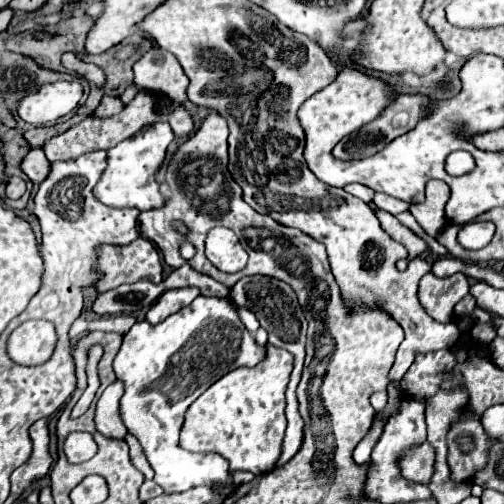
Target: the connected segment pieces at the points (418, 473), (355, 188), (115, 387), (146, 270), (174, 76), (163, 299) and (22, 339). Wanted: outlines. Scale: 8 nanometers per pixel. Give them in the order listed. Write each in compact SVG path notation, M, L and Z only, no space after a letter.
M421 444L413 452L407 452L407 456L403 456L403 460L401 460L401 472L403 472L403 476L407 476L407 480L429 484L429 478L433 474L431 446Z
M359 183L348 184L344 187L344 189L350 194L353 194L359 199L363 200L367 204L372 202L375 195L375 192L371 188Z
M115 380L113 384L109 384L99 402L97 402L97 412L95 412L95 424L97 424L97 430L103 434L103 436L109 436L109 438L124 439L125 438L125 424L121 422L121 416L119 416L119 400L121 400L121 394L123 394L123 386L121 386L121 380Z
M137 238L127 246L101 246L99 268L103 272L103 278L95 284L99 292L139 280L149 280L153 284L161 282L159 254L145 238Z
M147 50L133 66L135 86L129 86L121 100L129 104L139 90L155 90L169 96L175 102L187 100L187 84L189 78L183 70L179 70L179 60L165 50Z
M177 288L177 290L167 290L163 292L157 302L153 302L153 306L147 312L147 322L149 324L159 324L163 322L167 316L175 314L177 310L185 308L187 304L191 304L195 298L199 296L199 288Z
M29 320L13 330L7 342L7 350L17 364L41 364L51 358L56 342L53 324L43 320Z

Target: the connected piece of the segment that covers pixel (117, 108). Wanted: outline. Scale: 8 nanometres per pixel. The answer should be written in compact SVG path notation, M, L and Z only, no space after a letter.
M105 94L105 96L101 98L101 104L97 106L97 110L93 112L93 116L97 116L97 118L107 118L107 116L119 114L123 108L125 108L125 106L123 106L123 102L121 102L119 98Z

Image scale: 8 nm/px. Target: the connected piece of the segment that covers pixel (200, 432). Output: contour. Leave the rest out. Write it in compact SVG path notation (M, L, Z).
M265 344L265 358L253 368L235 368L219 378L187 410L179 446L189 452L217 452L229 460L231 472L249 470L255 476L273 470L285 436L285 388L293 370L293 354Z

